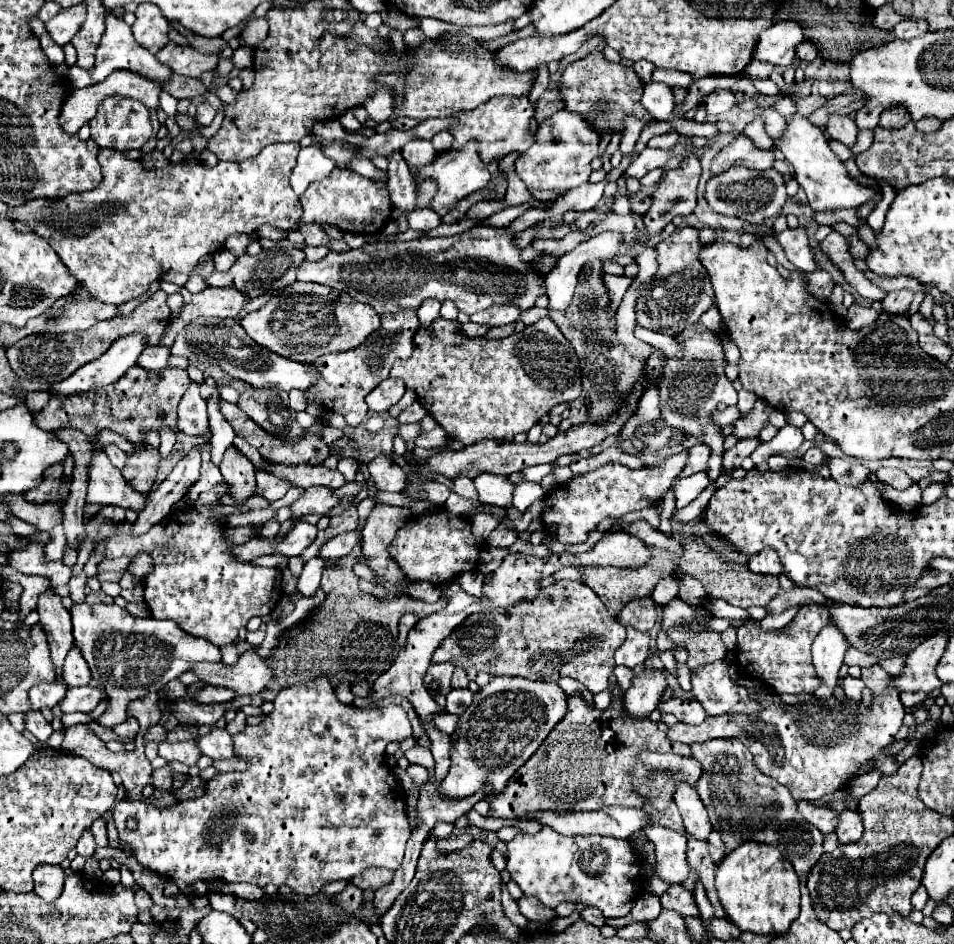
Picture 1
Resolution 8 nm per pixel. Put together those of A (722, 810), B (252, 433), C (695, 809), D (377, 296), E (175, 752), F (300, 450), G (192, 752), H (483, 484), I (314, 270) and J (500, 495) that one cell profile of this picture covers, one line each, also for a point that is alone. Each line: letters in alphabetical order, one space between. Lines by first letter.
A
B F
C
D I
E G
H J

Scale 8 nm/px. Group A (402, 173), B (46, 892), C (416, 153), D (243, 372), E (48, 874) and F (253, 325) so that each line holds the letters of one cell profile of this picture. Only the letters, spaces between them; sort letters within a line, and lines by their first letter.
A
B E
C
D
F

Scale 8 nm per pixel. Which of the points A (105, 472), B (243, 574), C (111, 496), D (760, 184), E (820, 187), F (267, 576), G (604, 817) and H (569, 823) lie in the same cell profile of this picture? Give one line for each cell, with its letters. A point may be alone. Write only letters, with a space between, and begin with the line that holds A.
A C
B F
D
E
G H

